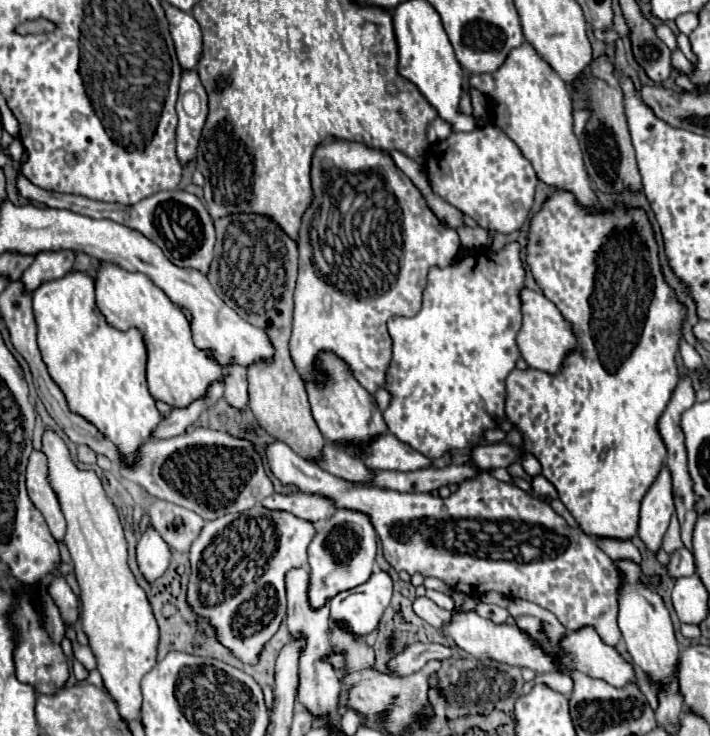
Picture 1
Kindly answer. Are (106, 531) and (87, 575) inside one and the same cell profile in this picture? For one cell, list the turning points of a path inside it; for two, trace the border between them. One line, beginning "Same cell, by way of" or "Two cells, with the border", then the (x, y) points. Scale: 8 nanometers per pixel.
Same cell, by way of (113, 562)

